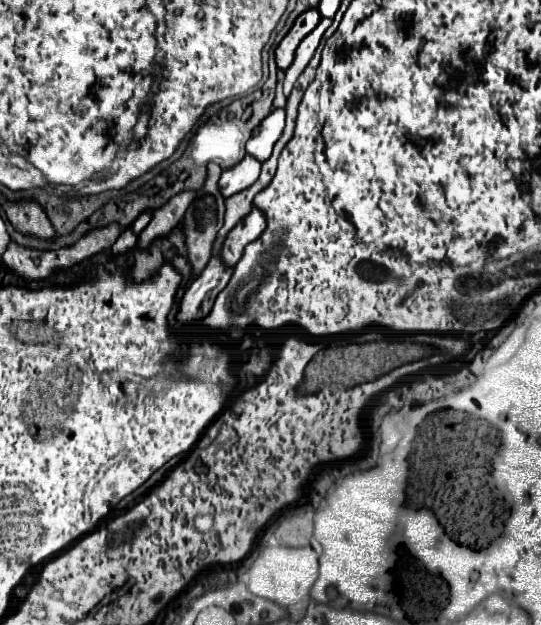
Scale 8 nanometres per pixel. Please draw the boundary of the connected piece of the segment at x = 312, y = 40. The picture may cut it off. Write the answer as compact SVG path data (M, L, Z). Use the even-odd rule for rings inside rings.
M322 19L320 25L316 27L316 33L310 33L302 43L300 43L300 49L296 49L296 57L294 57L294 63L286 69L286 77L284 77L284 95L288 97L296 79L300 77L300 73L306 69L306 65L310 63L310 59L314 57L314 51L324 35L324 31L330 27L330 19Z

